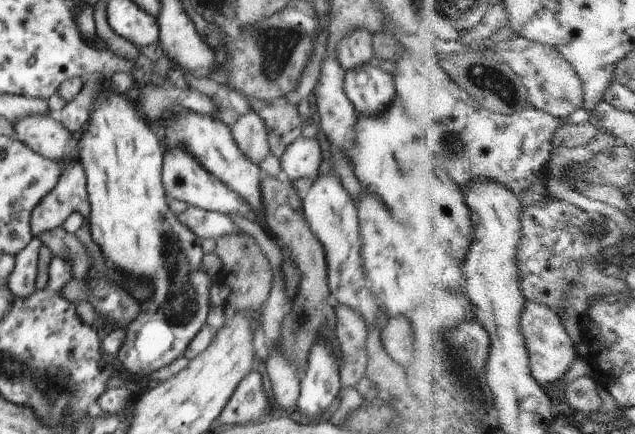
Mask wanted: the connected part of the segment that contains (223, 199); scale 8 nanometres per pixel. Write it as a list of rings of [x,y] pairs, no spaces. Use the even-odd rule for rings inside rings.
[[[177,143],[163,154],[163,186],[171,198],[177,198],[208,211],[217,211],[224,215],[243,215],[249,220],[255,220],[254,210],[228,186],[225,186],[218,178],[215,178],[201,163],[193,156],[185,145]]]

